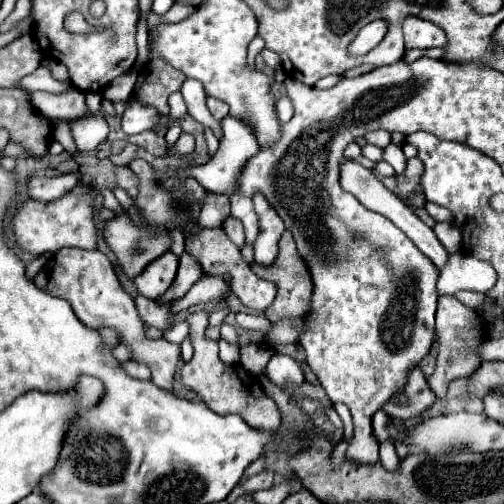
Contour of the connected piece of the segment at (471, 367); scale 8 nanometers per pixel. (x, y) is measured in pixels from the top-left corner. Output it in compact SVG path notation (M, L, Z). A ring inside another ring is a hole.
M440 296L436 310L436 336L438 336L438 360L436 370L430 376L430 386L436 388L438 396L444 396L446 382L455 378L468 378L481 364L480 356L476 354L476 346L484 342L488 336L484 328L480 328L480 318L472 308L466 308L454 296ZM442 376L448 376L442 380ZM438 378L438 380L436 380Z

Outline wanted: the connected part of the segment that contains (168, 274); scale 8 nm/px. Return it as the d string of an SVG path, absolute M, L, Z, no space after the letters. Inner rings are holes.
M166 252L154 262L150 262L140 276L134 278L140 296L148 300L158 300L174 282L178 270L178 256L174 252Z

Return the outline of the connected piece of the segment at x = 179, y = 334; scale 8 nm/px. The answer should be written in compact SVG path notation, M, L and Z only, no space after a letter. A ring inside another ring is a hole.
M184 322L178 324L178 326L174 326L174 330L164 332L164 338L170 340L170 342L174 342L174 344L182 344L186 336L188 336L188 326Z

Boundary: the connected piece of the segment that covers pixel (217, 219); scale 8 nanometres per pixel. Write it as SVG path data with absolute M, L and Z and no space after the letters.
M207 192L204 206L195 222L203 228L213 228L223 224L230 215L229 197L221 194Z

